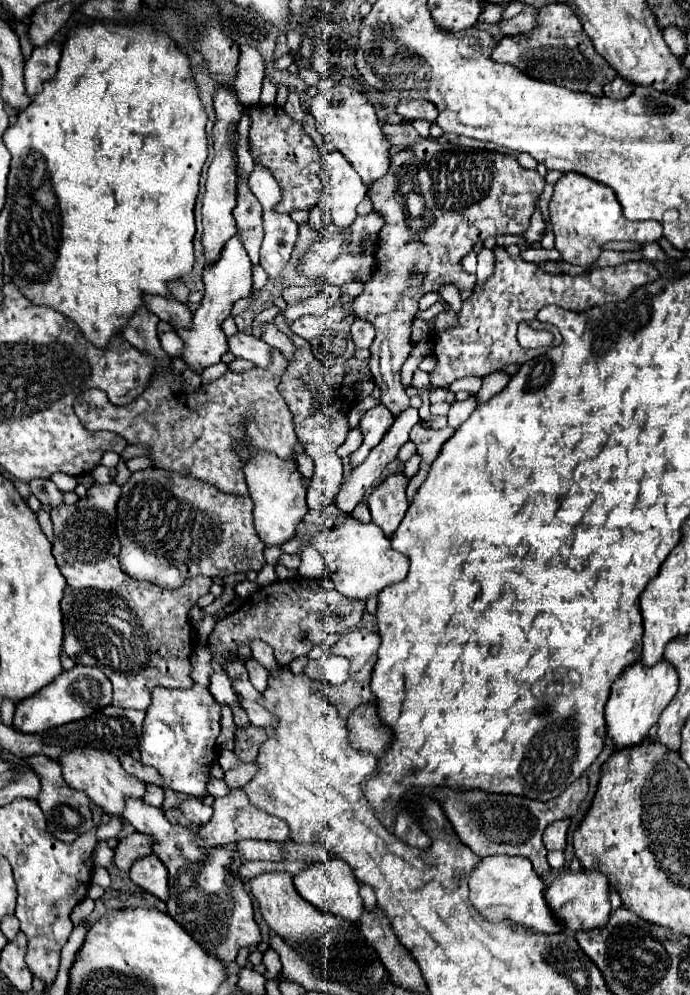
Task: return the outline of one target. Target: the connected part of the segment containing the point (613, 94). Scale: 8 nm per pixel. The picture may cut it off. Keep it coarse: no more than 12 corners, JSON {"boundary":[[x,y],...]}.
{"boundary":[[617,76],[605,84],[603,94],[613,100],[623,100],[631,94],[631,88]]}

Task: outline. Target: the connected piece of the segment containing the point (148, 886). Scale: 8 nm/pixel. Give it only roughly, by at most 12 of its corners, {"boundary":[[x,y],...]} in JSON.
{"boundary":[[157,856],[133,862],[131,880],[167,900],[167,868]]}

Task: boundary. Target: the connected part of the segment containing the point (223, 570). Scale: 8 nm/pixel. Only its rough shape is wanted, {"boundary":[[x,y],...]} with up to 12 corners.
{"boundary":[[151,466],[117,504],[119,560],[179,588],[265,566],[249,496]]}

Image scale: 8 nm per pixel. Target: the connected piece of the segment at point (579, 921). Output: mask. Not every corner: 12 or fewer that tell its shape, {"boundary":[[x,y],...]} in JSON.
{"boundary":[[561,872],[545,900],[563,932],[607,924],[609,880]]}

